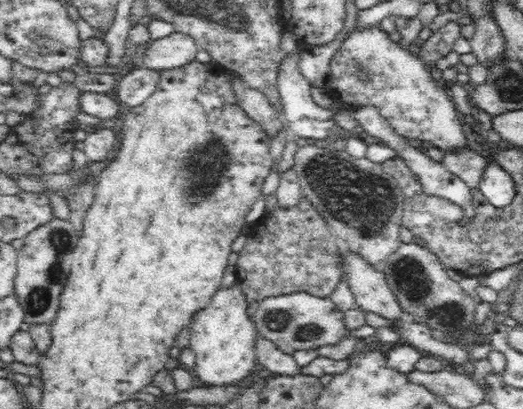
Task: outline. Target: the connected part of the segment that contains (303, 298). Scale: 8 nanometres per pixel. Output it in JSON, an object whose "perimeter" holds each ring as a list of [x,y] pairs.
{"perimeter":[[[306,292],[270,297],[258,303],[254,313],[259,338],[270,340],[286,353],[318,349],[323,345],[336,345],[352,334],[344,312],[329,297],[316,297]]]}

